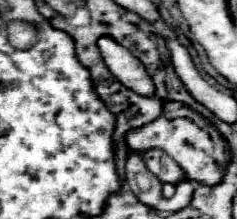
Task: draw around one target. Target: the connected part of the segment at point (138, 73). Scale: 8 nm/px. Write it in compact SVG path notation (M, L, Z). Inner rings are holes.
M100 36L98 48L102 52L102 60L106 68L120 84L124 84L128 90L140 96L146 96L146 98L154 96L156 88L152 84L152 78L148 76L144 64L140 64L140 60L132 56L132 52L128 52L122 44L118 44L110 36Z

